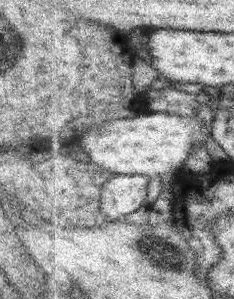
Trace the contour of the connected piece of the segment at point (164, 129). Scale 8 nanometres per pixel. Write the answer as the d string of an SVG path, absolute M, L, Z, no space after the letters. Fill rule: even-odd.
M148 112L138 117L116 119L102 127L94 127L84 135L84 139L80 139L80 143L88 149L90 157L94 159L92 162L110 169L113 175L148 175L150 178L158 176L162 178L172 173L174 169L181 173L186 159L192 155L194 145L203 145L208 141L208 137L212 138L212 135L208 135L206 125L200 117Z

